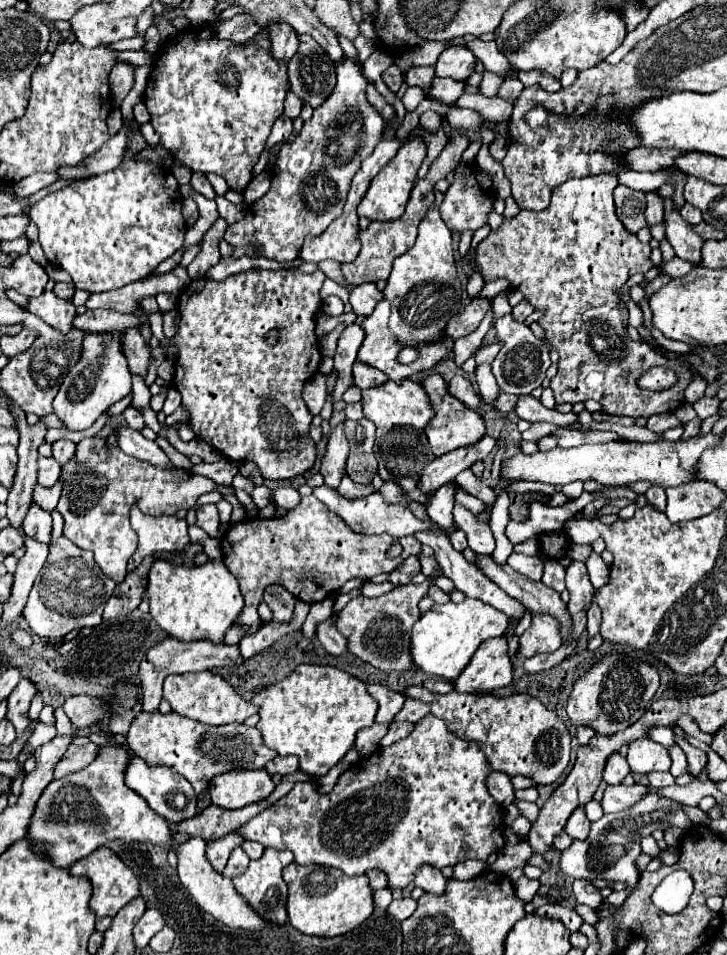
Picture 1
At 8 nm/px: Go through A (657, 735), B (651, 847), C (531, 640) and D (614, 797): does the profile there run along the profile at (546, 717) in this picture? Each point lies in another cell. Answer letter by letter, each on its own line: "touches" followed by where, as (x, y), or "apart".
A: apart
B: apart
C: apart
D: apart

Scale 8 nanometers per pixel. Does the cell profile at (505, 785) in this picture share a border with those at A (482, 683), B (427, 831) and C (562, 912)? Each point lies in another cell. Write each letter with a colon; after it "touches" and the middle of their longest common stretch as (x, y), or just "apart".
A: apart
B: touches (489, 792)
C: apart

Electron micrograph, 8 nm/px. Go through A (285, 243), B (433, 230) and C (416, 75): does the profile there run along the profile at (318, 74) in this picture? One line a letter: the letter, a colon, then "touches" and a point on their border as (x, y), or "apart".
A: touches (332, 89)
B: apart
C: apart

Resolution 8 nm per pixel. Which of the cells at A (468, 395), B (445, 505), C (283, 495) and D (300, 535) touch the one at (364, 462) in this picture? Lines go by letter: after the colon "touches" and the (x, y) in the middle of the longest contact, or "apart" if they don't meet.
A: apart
B: apart
C: apart
D: apart

